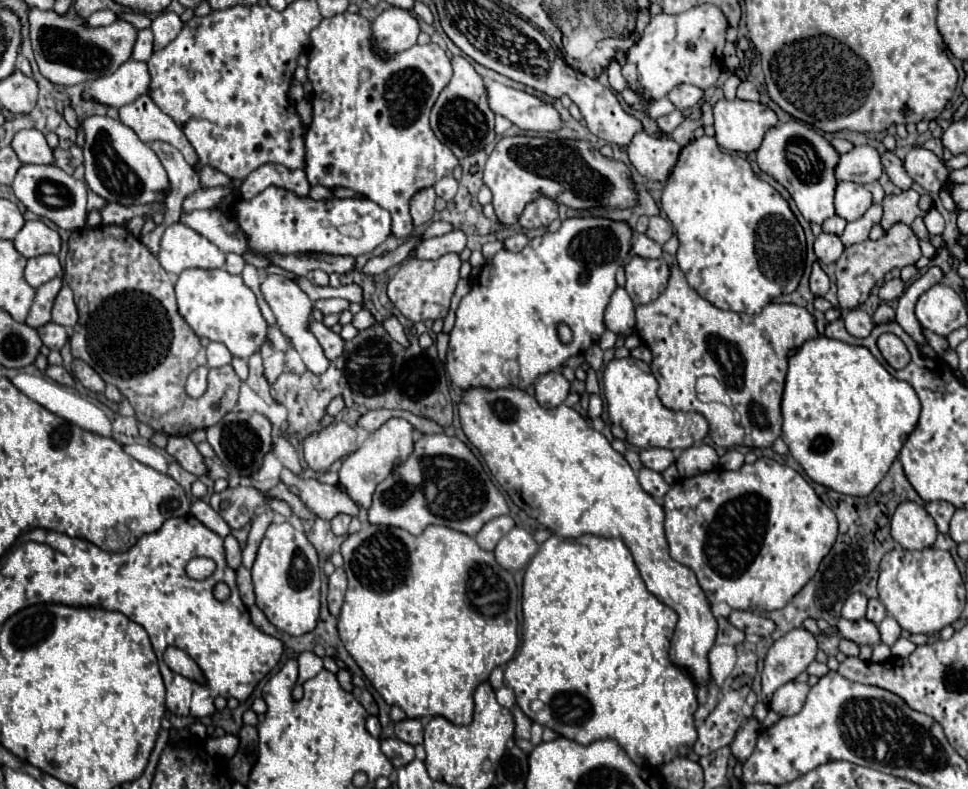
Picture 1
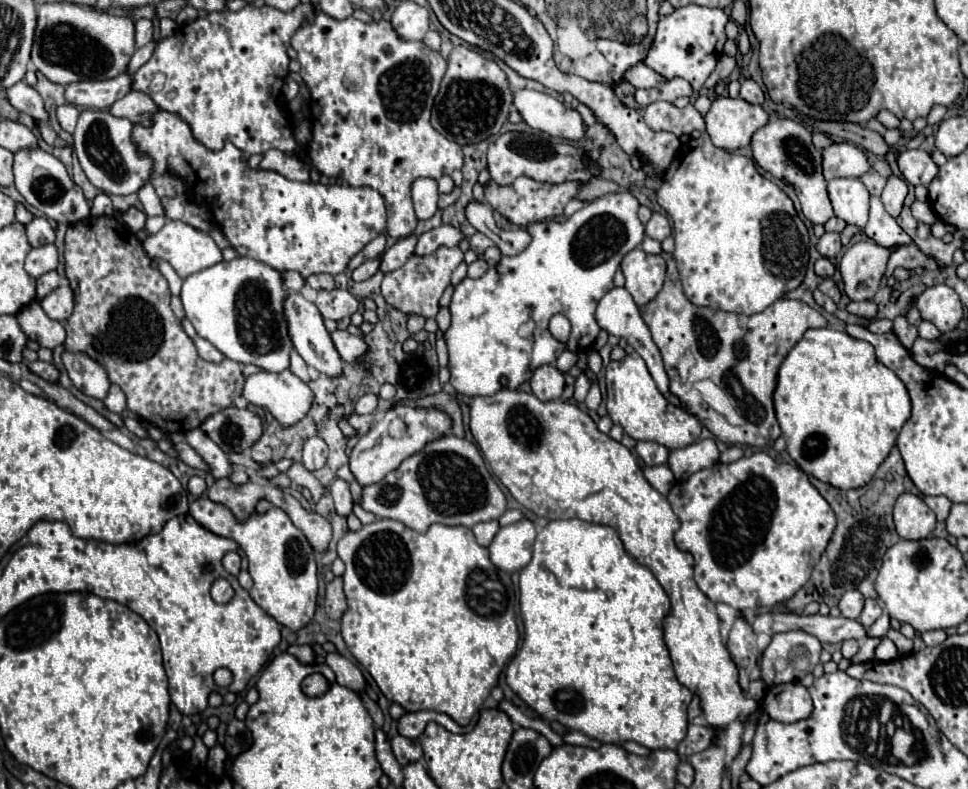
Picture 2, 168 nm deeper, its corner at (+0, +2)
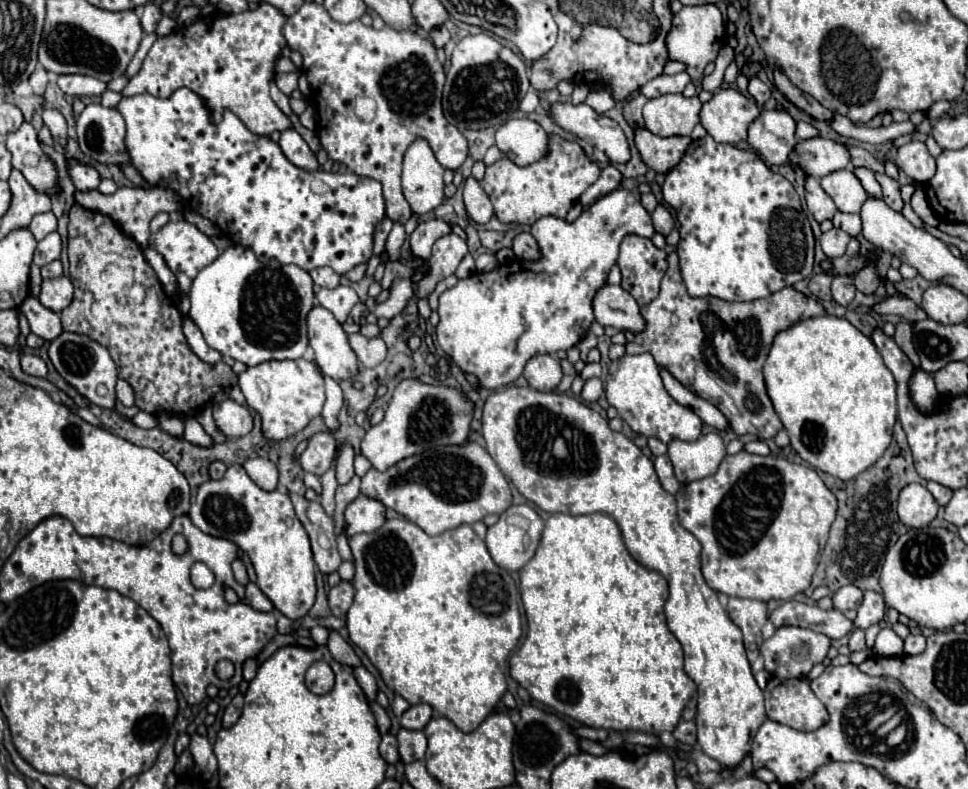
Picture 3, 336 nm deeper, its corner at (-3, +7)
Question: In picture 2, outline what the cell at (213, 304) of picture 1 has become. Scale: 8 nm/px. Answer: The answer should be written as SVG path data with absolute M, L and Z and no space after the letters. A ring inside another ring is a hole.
M251 257L221 261L193 273L181 289L185 317L203 339L213 343L227 359L241 365L251 363L265 371L285 371L289 367L293 343L287 331L285 297L281 273Z

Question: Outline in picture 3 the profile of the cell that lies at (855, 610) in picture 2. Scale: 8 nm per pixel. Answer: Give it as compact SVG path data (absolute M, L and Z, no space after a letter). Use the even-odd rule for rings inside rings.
M842 586L838 592L832 594L834 608L842 610L842 612L850 610L850 608L858 608L862 602L862 596L864 596L864 592L858 590L856 586Z

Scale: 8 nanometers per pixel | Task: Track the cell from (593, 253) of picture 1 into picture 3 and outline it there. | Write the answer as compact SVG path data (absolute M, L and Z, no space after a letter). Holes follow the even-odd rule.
M616 188L610 194L600 196L592 206L584 208L574 222L554 216L538 218L538 222L532 224L532 236L542 250L542 258L538 258L538 262L514 260L512 264L502 264L490 272L474 272L472 276L458 280L454 288L440 296L440 322L436 326L436 340L440 348L464 374L474 374L480 388L486 390L512 384L522 376L522 370L532 356L570 350L590 330L590 324L594 322L594 294L608 284L606 278L618 260L620 242L628 234L652 238L654 228L650 214L640 204L640 194L626 188Z

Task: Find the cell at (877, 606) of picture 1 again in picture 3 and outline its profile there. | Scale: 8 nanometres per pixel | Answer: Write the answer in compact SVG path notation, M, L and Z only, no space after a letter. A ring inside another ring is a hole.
M864 592L864 600L862 600L860 608L858 608L858 616L856 616L854 624L856 624L856 628L866 630L868 626L878 624L884 618L884 612L886 612L886 604L884 604L882 594Z

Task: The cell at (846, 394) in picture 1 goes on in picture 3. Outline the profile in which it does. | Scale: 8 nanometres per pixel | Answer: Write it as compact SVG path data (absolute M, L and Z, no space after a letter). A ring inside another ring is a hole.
M818 316L802 320L774 338L772 350L764 364L768 396L790 436L792 448L814 468L850 480L868 470L890 446L896 424L896 382L884 366L874 342L856 330L848 320L836 316Z

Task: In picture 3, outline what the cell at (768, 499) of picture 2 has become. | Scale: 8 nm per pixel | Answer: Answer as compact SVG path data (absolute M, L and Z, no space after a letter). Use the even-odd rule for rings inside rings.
M746 450L734 454L734 456L726 456L718 470L702 480L694 480L690 484L684 484L678 494L676 494L676 502L678 502L678 518L680 524L692 532L698 542L702 544L702 576L706 580L706 584L716 590L716 592L724 592L728 596L736 596L736 598L754 598L754 600L792 600L796 594L804 592L810 586L812 574L818 566L820 549L824 548L828 537L832 522L836 518L836 496L826 488L826 484L820 480L820 476L816 474L816 470L802 466L802 464L792 464L784 458L776 458L776 456L756 456L756 454L748 454Z

